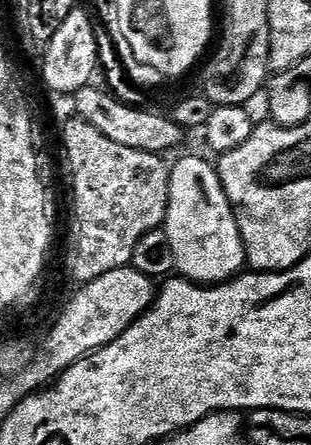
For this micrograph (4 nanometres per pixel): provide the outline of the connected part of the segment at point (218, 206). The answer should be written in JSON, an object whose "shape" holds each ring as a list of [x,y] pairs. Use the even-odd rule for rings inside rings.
{"shape":[[[185,156],[178,164],[174,163],[170,167],[169,177],[171,190],[163,231],[167,234],[167,242],[171,242],[171,250],[175,253],[176,271],[184,279],[206,286],[223,284],[234,276],[240,276],[247,264],[245,247],[233,207],[223,190],[216,167],[212,163],[208,164],[201,156]]]}

